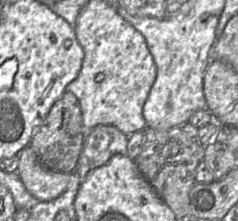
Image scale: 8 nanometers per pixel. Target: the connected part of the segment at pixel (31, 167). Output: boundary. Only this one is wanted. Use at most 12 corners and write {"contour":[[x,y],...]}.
{"contour":[[31,146],[19,153],[18,175],[40,201],[68,187],[71,173],[47,169]]}

